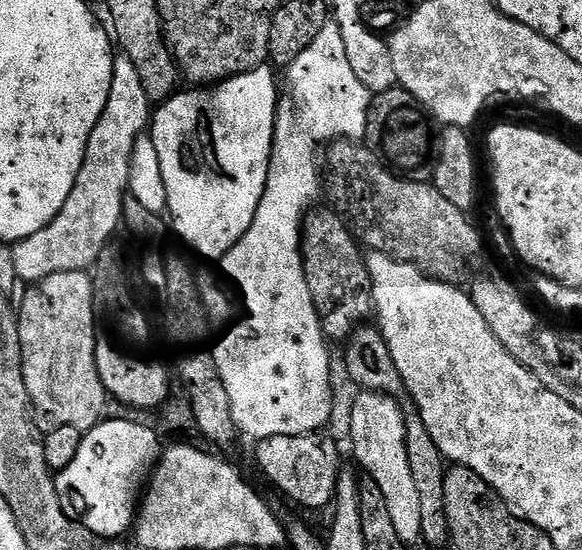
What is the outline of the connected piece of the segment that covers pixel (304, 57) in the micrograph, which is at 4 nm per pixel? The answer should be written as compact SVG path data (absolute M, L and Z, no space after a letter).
M328 21L325 28L321 28L317 40L297 56L297 60L286 71L287 78L291 81L291 106L280 105L275 116L275 139L271 149L271 163L269 164L269 176L265 184L265 192L261 196L261 204L257 204L257 216L253 216L253 224L249 224L249 232L237 240L235 247L224 258L214 263L215 270L211 270L197 282L197 294L201 299L201 305L212 327L219 326L219 339L213 345L217 372L221 376L221 384L225 384L225 392L229 392L229 404L233 408L233 420L236 431L240 435L248 434L252 440L260 438L272 438L273 436L301 436L322 431L322 426L331 418L331 354L327 351L328 339L323 333L319 317L313 304L313 296L309 296L309 284L305 284L305 272L303 271L302 252L300 242L303 234L303 222L308 211L316 205L315 197L321 194L321 147L336 140L359 140L367 133L367 110L371 106L372 95L368 94L365 84L357 80L353 68L349 68L349 60L345 56L345 44L341 44L341 32L337 24Z

